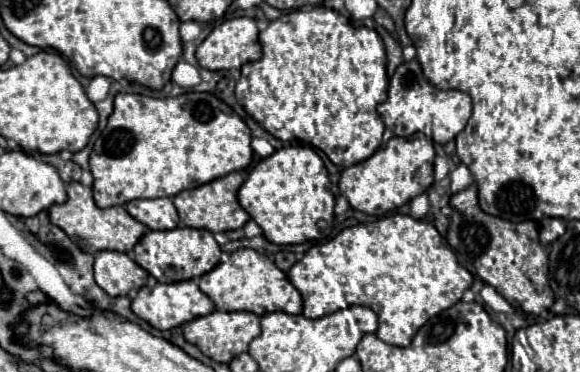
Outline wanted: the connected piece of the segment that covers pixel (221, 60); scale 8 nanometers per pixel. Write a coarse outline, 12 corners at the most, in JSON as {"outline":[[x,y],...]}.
{"outline":[[254,18],[218,24],[198,46],[206,70],[262,58]]}

